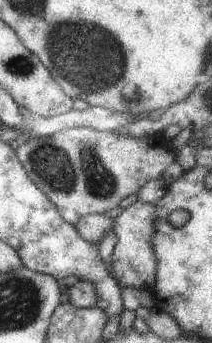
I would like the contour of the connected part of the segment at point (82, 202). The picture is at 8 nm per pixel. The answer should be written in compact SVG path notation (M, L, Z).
M72 126L44 137L30 137L19 141L16 159L24 168L27 178L52 202L60 217L74 225L82 216L101 214L118 206L124 197L136 193L148 180L160 177L175 161L175 153L161 132L147 136L123 136L113 131L95 130L86 126Z

